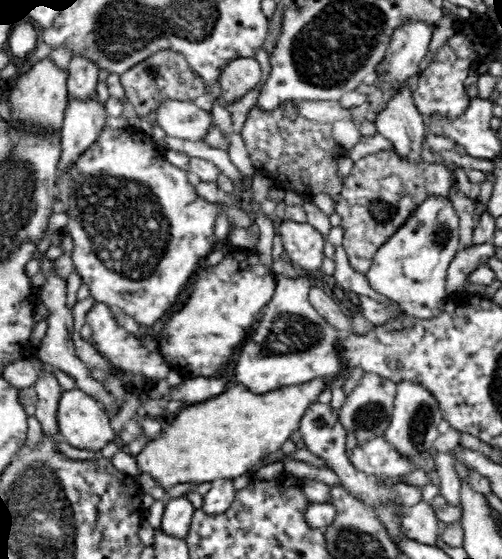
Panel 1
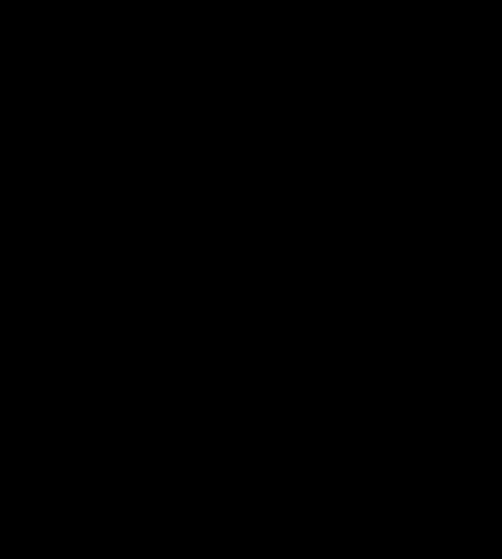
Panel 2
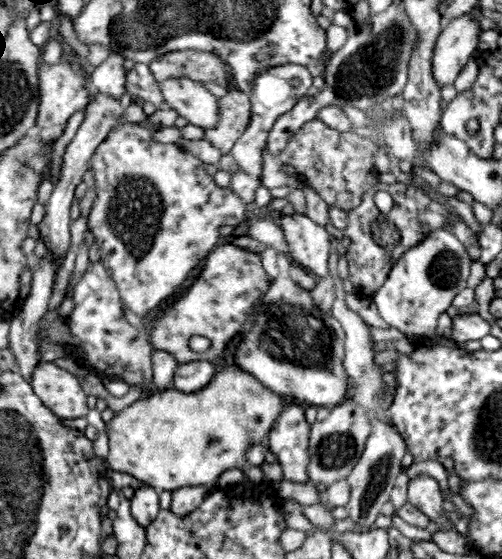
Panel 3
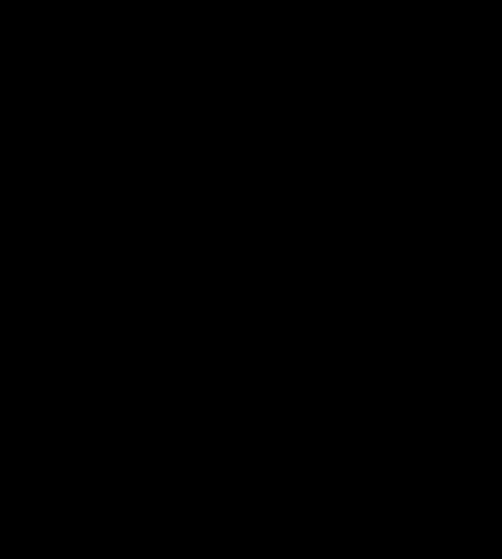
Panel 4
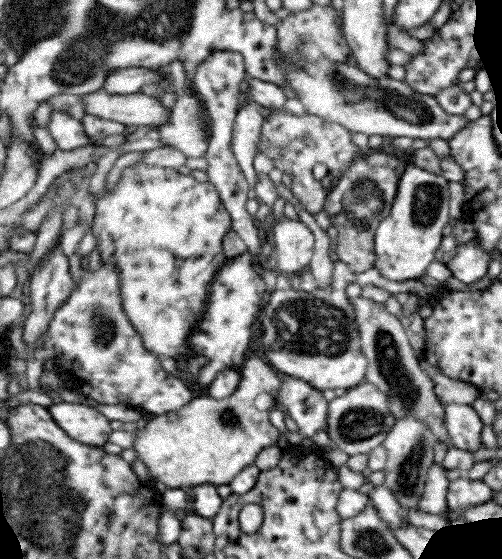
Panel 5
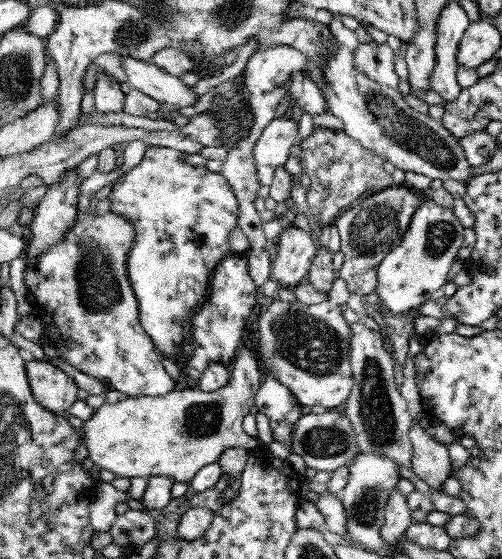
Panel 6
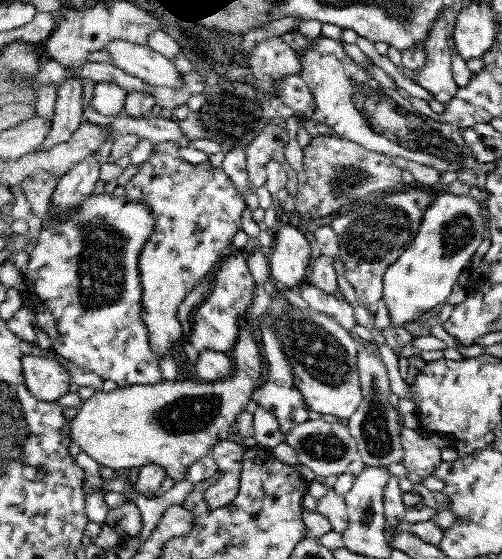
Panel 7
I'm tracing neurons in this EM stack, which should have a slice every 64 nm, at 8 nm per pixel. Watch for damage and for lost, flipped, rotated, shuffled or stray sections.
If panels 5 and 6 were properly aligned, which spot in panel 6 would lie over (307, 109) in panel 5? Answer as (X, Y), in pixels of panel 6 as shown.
(351, 129)

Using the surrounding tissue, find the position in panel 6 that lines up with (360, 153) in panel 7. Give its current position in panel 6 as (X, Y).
(360, 151)

